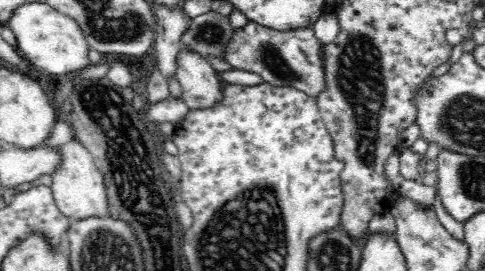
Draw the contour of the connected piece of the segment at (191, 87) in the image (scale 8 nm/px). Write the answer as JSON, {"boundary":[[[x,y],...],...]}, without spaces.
{"boundary":[[[181,47],[175,61],[175,73],[182,87],[182,100],[190,109],[205,109],[217,103],[223,94],[222,81],[206,58],[188,47]]]}

